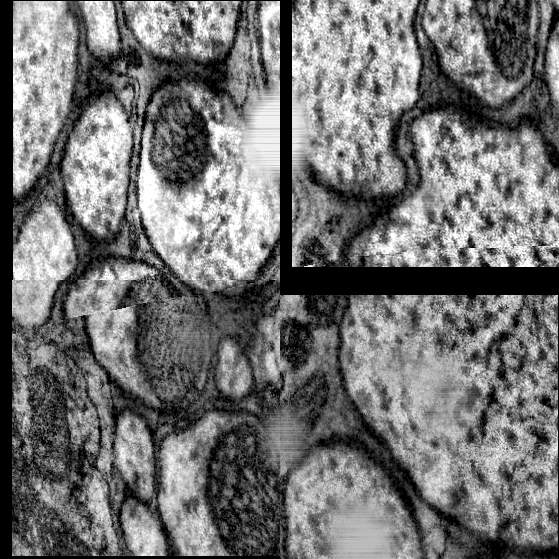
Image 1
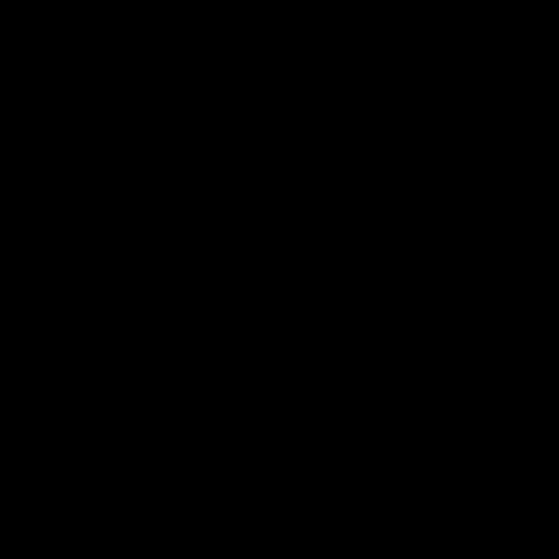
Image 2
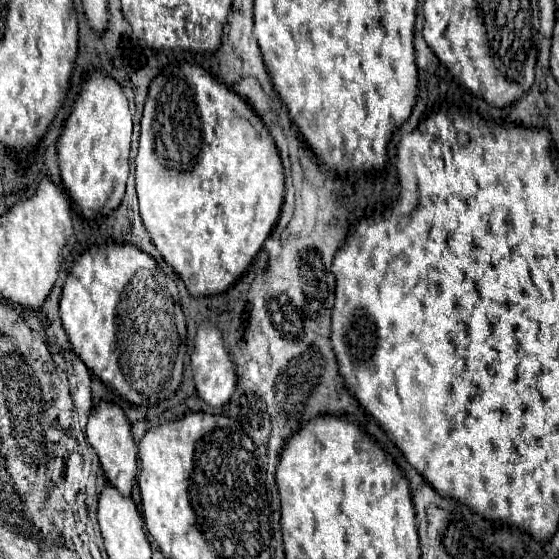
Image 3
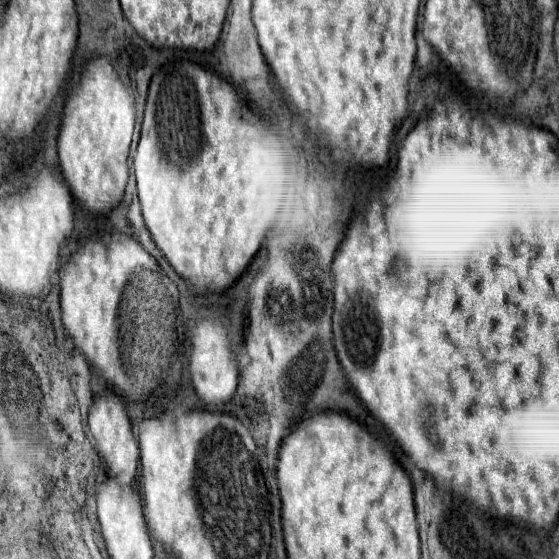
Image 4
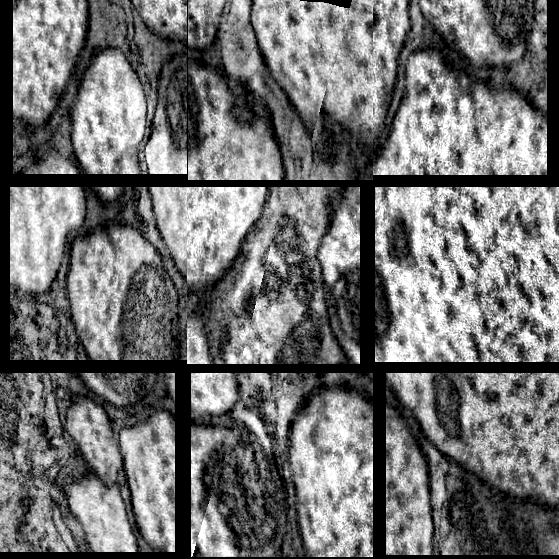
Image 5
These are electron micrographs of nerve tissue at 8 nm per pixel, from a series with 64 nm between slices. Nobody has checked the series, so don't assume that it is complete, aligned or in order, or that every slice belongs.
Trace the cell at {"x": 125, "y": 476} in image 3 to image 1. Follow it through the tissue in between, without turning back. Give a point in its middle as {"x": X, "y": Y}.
{"x": 134, "y": 448}

